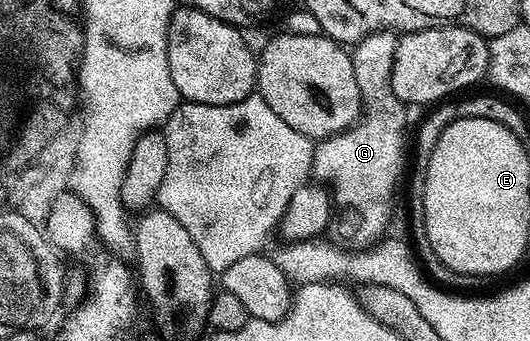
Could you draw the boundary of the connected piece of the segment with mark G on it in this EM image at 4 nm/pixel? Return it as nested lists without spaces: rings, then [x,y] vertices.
[[[378,30],[356,43],[352,57],[364,113],[349,130],[321,139],[314,148],[313,177],[327,187],[334,186],[332,200],[337,210],[332,230],[343,243],[354,248],[369,247],[387,233],[390,212],[385,200],[402,170],[402,157],[408,154],[408,138],[402,135],[406,130],[404,103],[394,95],[390,83],[398,40],[395,31]]]

